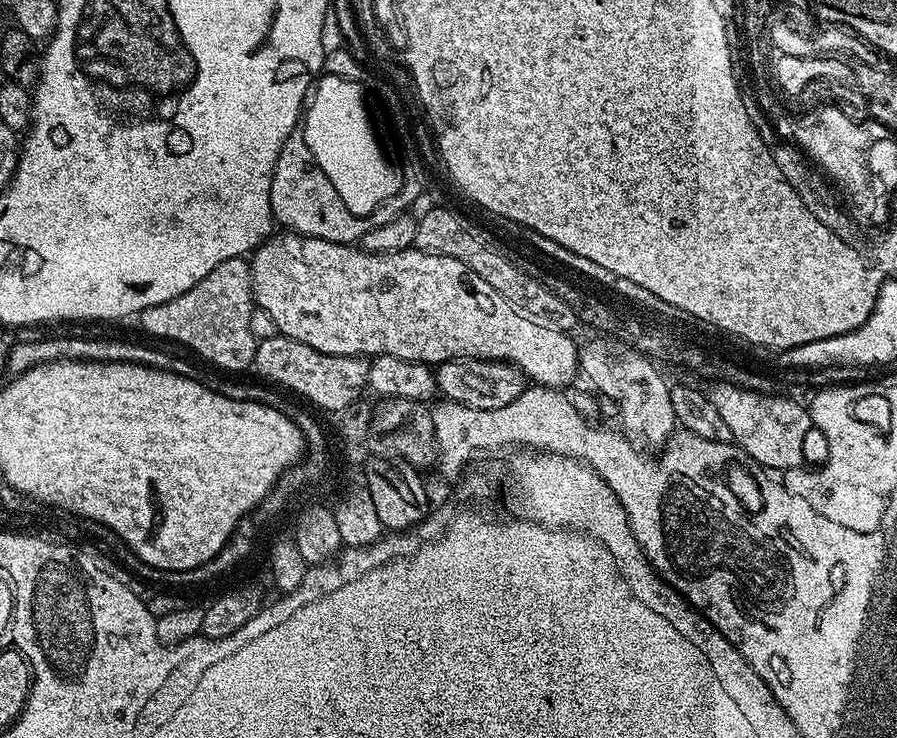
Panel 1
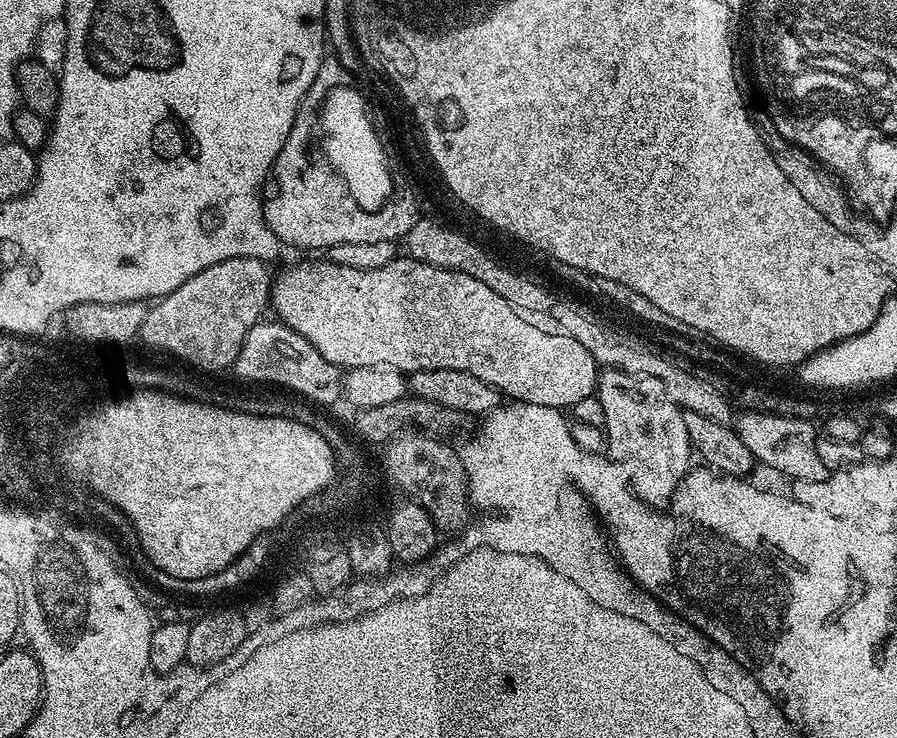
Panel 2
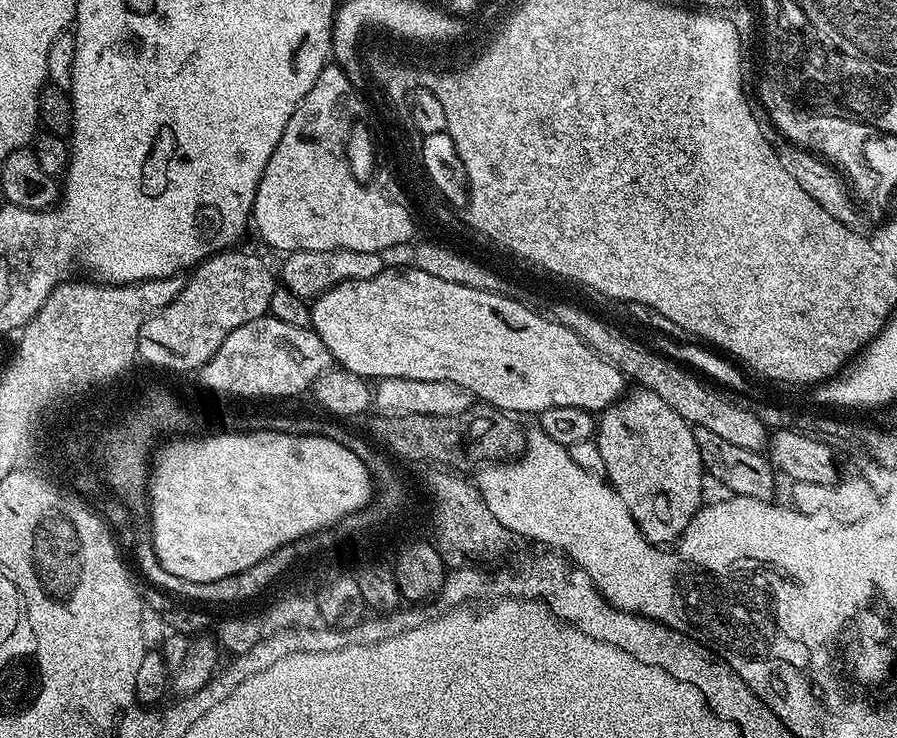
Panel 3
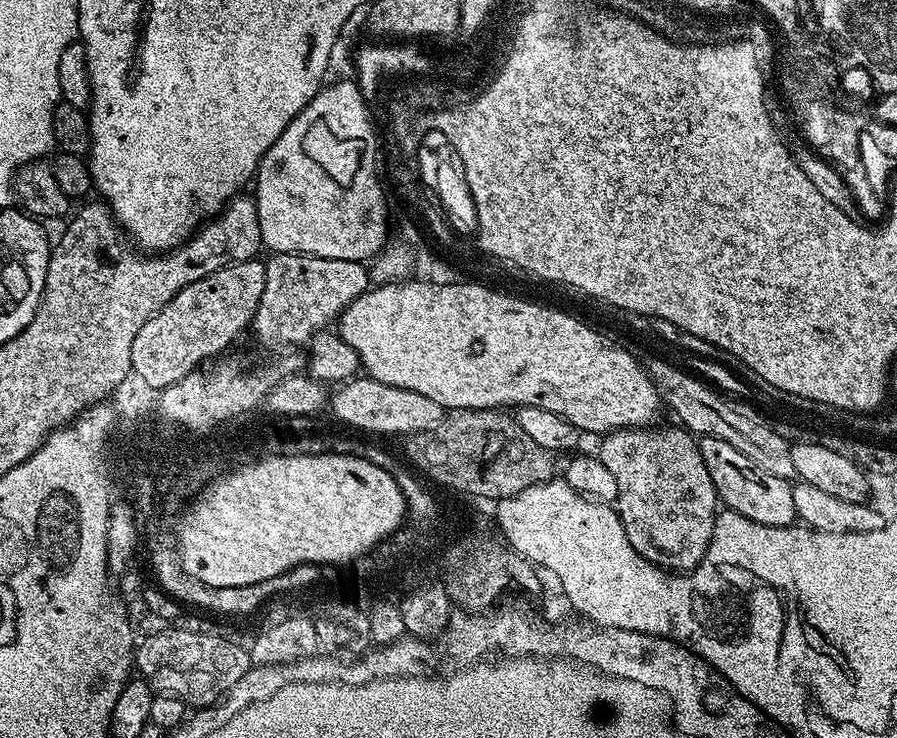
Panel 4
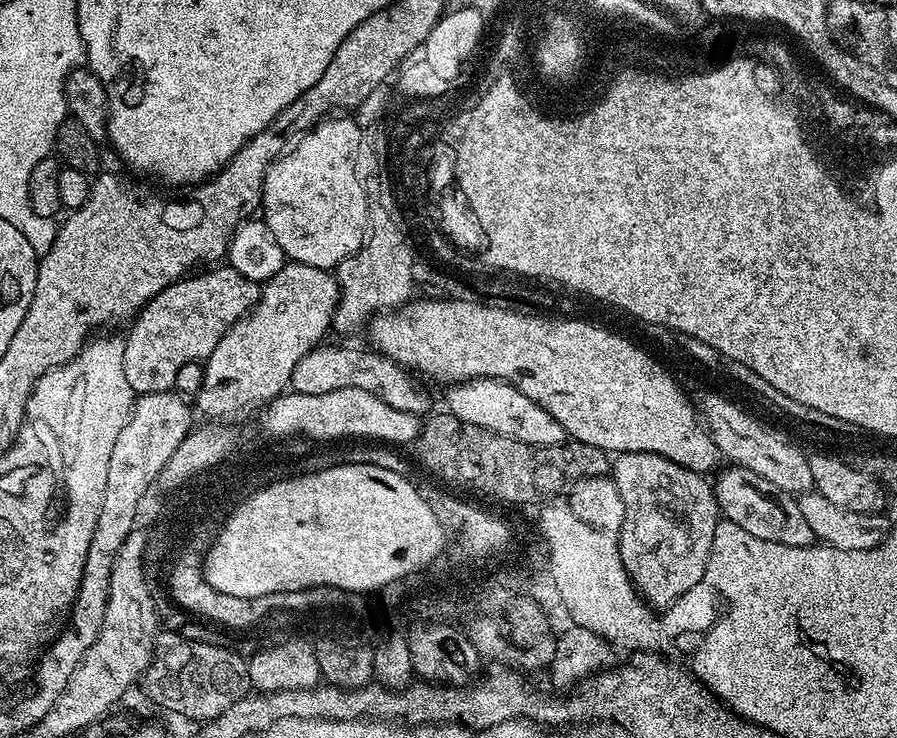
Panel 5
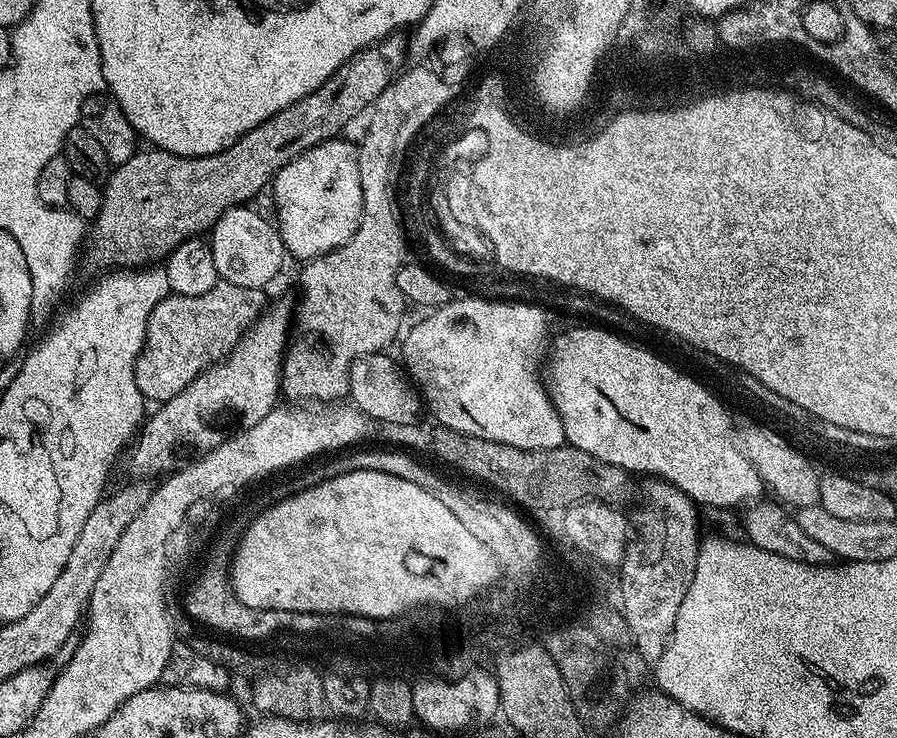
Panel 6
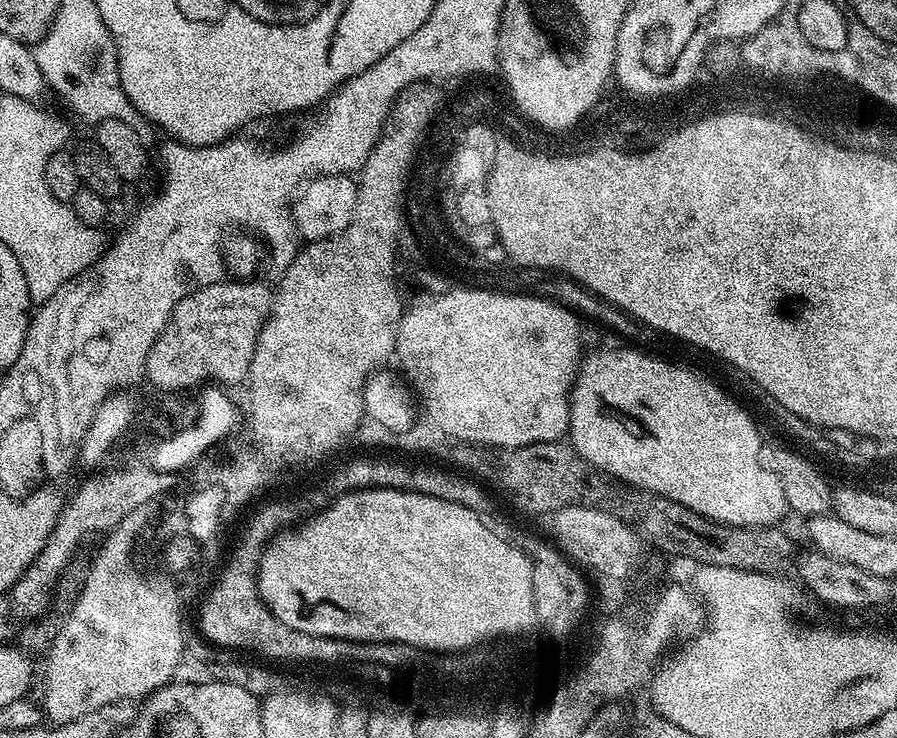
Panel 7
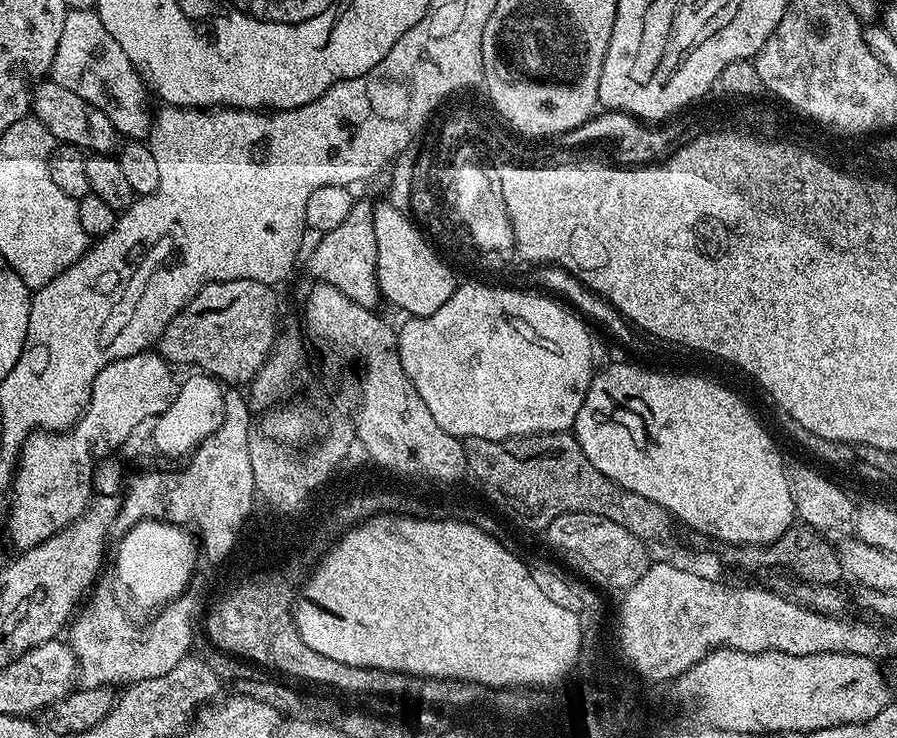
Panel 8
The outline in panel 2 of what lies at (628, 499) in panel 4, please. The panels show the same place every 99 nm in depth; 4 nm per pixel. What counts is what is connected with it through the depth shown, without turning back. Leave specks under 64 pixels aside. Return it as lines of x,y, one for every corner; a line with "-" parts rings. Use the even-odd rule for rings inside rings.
605,369
597,377
596,395
606,415
603,428
607,438
607,455
623,467
627,475
630,474
629,485
641,501
655,508
667,507
692,464
685,411
666,394
661,380
650,375
630,375
616,369

